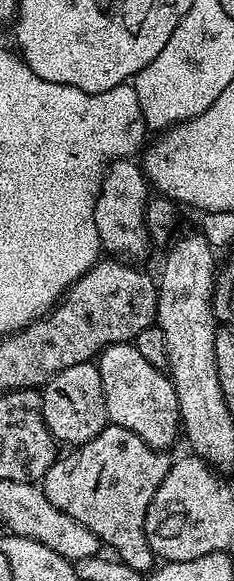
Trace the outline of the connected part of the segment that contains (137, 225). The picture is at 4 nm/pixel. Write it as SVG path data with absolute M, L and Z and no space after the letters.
M131 157L119 158L108 165L104 173L102 188L98 192L98 200L94 208L94 224L98 224L100 245L109 255L120 256L127 246L132 246L136 254L140 254L148 242L148 230L144 226L144 208L150 197L150 183L144 177L139 161L132 162Z

